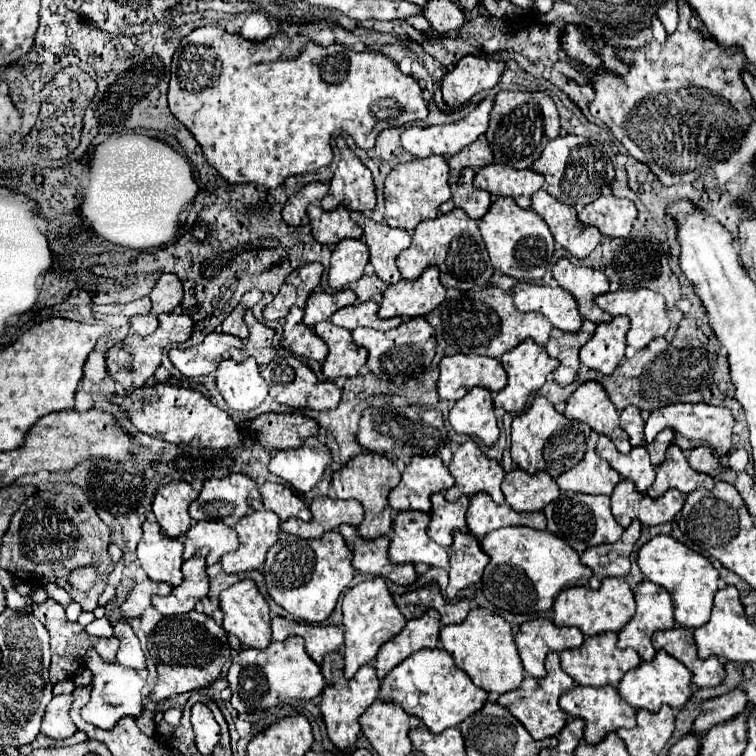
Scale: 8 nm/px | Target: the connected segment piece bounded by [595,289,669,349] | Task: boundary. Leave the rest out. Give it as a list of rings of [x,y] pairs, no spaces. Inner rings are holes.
[[[617,289],[615,293],[603,293],[595,299],[595,303],[607,311],[609,315],[627,315],[631,319],[631,329],[627,335],[627,345],[633,349],[643,349],[649,345],[651,339],[661,337],[669,329],[669,319],[667,319],[667,309],[665,309],[665,299],[663,295],[651,291],[651,289]]]

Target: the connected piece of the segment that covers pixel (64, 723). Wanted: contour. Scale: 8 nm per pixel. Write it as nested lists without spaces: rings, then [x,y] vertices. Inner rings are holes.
[[[59,695],[53,697],[51,703],[47,705],[45,717],[43,717],[43,725],[41,731],[51,737],[51,739],[67,739],[71,737],[77,727],[69,717],[69,709],[73,703],[73,695]]]

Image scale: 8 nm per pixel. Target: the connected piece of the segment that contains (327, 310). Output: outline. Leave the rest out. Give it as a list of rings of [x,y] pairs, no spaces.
[[[315,291],[309,299],[307,299],[307,307],[305,307],[305,317],[303,321],[313,327],[319,321],[329,321],[331,315],[339,309],[339,301],[335,295],[329,295],[325,291]]]

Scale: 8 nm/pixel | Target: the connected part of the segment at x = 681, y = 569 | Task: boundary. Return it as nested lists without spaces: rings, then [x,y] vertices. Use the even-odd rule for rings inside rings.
[[[657,535],[639,549],[637,563],[649,581],[665,587],[671,593],[677,625],[697,629],[709,621],[713,597],[719,589],[719,573],[703,555],[691,551],[687,545],[669,535]]]

